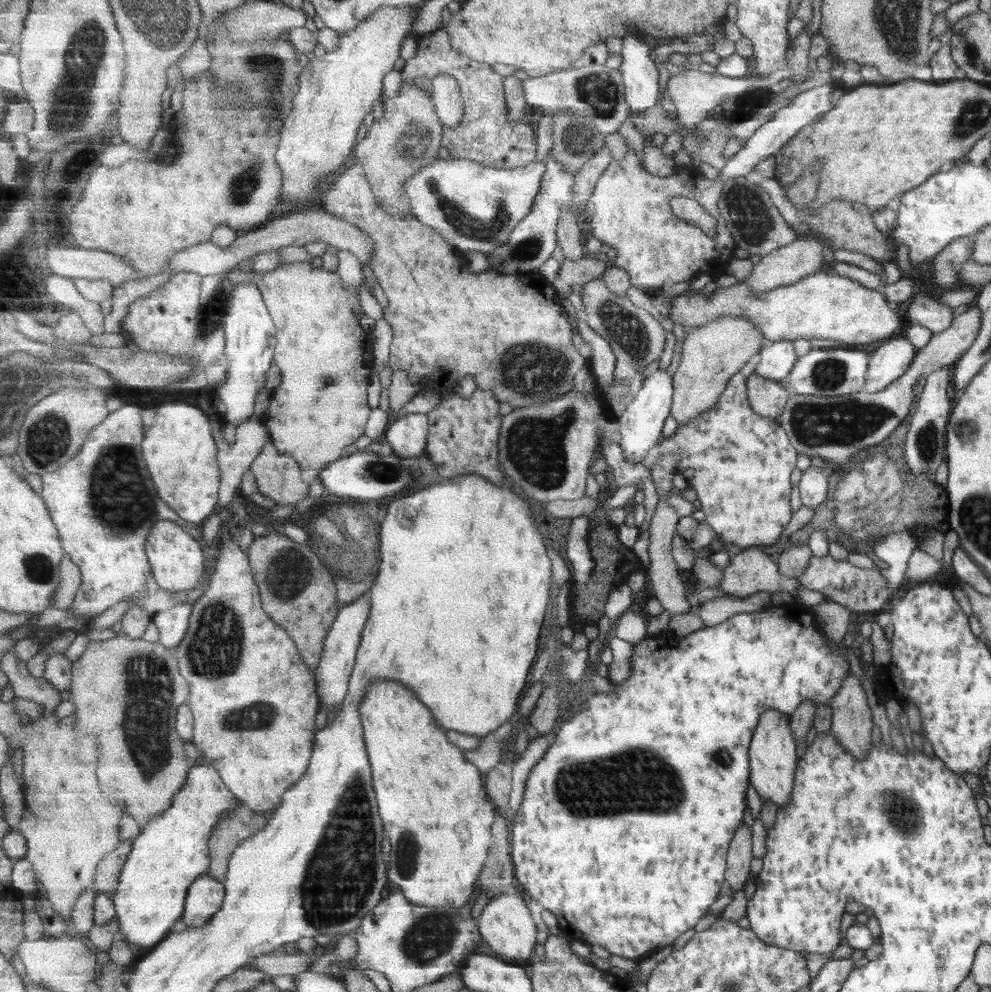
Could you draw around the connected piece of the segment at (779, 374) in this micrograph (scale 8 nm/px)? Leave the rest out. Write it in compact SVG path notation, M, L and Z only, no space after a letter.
M771 341L769 346L763 345L758 354L759 362L754 368L754 373L776 382L786 378L797 358L792 341Z

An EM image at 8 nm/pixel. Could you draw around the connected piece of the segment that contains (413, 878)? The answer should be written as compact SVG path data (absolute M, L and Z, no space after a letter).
M376 678L361 703L360 713L379 812L383 814L385 830L393 844L389 862L391 882L417 906L467 907L494 841L491 828L498 808L486 791L485 775L475 763L461 756L463 749L449 740L446 729L438 725L430 707L401 682Z

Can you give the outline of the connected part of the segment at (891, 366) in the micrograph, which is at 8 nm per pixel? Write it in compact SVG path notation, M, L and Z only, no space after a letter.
M891 338L868 357L863 390L868 393L883 390L907 370L916 348L903 338Z

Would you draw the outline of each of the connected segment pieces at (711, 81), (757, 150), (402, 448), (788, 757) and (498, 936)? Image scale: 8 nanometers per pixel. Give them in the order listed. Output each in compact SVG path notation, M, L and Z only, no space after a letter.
M686 67L684 71L676 71L671 69L671 77L667 82L667 94L669 94L674 106L677 108L677 118L682 123L682 129L680 131L681 136L687 136L690 134L688 130L694 128L703 119L707 118L712 112L713 108L717 106L723 98L735 98L743 96L743 93L747 90L759 89L759 86L763 86L765 80L761 80L761 77L757 75L751 75L750 77L741 78L729 78L717 73L705 73L702 71L693 70L690 67Z
M823 84L823 86L817 86L816 88L805 90L805 92L801 92L801 94L797 94L785 107L775 111L770 120L761 124L753 134L749 136L748 140L745 140L742 147L724 162L719 172L723 174L725 178L744 177L748 172L753 170L753 167L760 160L779 152L779 149L794 134L797 134L799 129L807 126L807 124L811 124L811 122L815 122L819 114L823 114L823 112L829 110L829 106L831 106L829 96L831 96L834 88L835 86L833 86L833 84Z
M409 413L396 417L385 434L393 454L408 462L426 455L430 438L428 413Z
M766 708L760 714L749 744L749 783L761 800L772 802L777 807L788 803L796 759L795 741L789 730L787 714L781 714L774 708Z
M518 891L501 894L490 898L483 908L479 918L478 928L482 938L489 947L501 958L515 958L527 960L532 957L537 944L537 930L541 927L537 916L527 908L525 900Z

